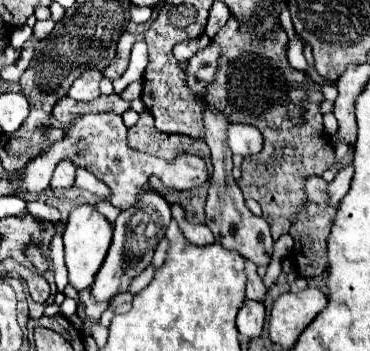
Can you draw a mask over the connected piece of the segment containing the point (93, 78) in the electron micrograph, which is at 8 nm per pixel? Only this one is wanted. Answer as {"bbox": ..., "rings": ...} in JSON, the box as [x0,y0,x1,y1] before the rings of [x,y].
{"bbox":[68,70,102,102],"rings":[[[86,70],[82,72],[80,78],[74,80],[74,84],[68,90],[68,96],[74,100],[82,100],[82,102],[96,100],[100,96],[100,88],[98,88],[100,80],[102,80],[102,72]]]}

